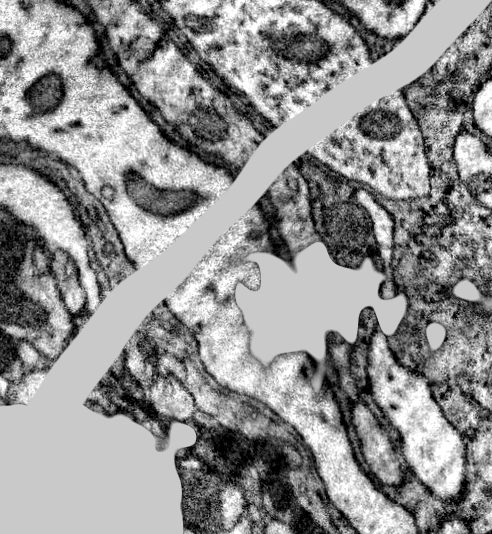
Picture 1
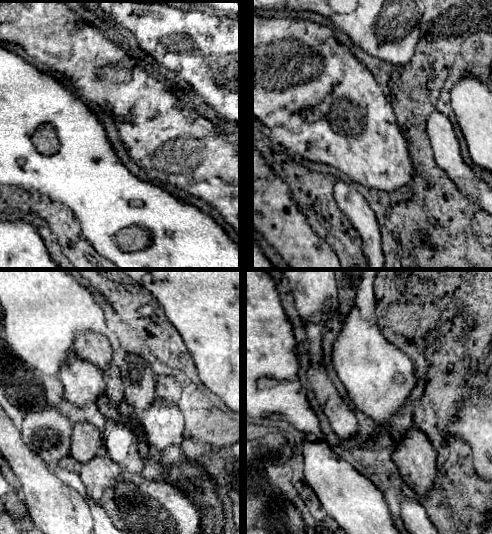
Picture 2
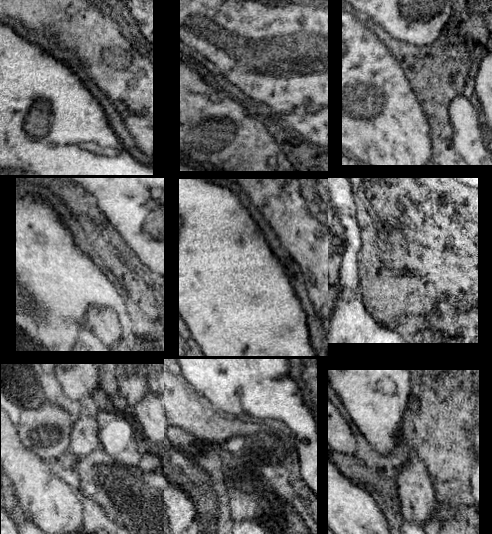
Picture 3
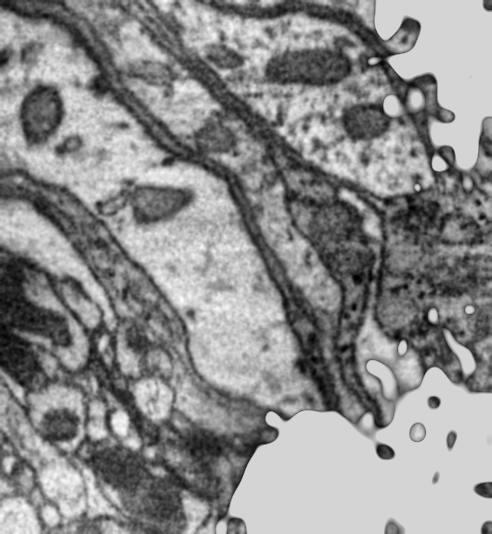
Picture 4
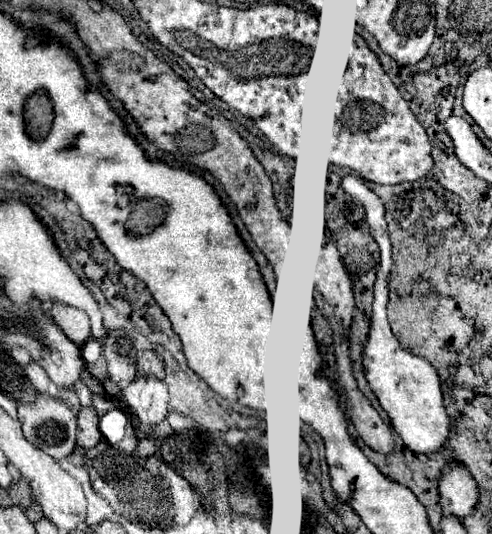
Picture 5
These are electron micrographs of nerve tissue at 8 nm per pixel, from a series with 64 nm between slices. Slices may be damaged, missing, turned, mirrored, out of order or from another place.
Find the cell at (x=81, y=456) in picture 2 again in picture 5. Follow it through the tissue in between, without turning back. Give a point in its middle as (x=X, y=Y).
(x=87, y=420)

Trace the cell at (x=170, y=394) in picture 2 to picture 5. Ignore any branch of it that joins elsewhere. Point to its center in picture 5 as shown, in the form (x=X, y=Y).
(x=149, y=362)

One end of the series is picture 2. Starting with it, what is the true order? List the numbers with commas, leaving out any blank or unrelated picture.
2, 3, 5, 4, 1

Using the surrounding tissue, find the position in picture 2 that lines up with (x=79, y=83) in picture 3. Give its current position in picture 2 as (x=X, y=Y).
(x=84, y=99)

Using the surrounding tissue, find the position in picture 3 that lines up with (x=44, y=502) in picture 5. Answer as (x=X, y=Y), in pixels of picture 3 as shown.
(x=30, y=500)

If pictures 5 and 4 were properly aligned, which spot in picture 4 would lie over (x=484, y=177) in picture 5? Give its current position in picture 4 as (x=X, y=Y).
(x=481, y=192)

